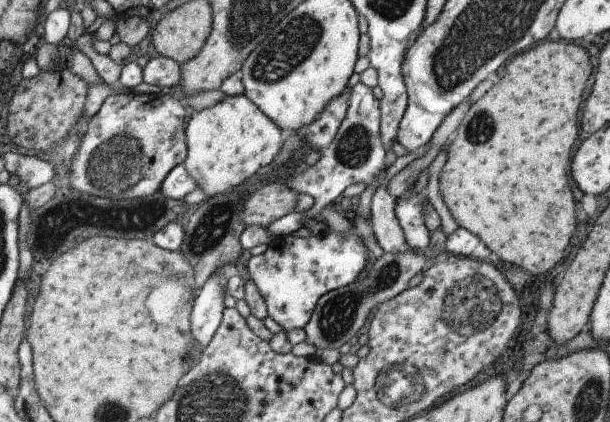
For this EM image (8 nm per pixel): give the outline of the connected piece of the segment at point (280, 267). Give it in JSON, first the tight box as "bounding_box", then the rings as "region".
{"bounding_box":[246,220,368,332],"region":[[[353,220],[348,221],[352,227],[347,238],[340,238],[332,230],[322,239],[282,235],[268,243],[263,253],[248,259],[246,270],[265,302],[267,316],[279,324],[283,332],[301,329],[321,294],[350,284],[364,272],[368,250],[356,236]]]}

